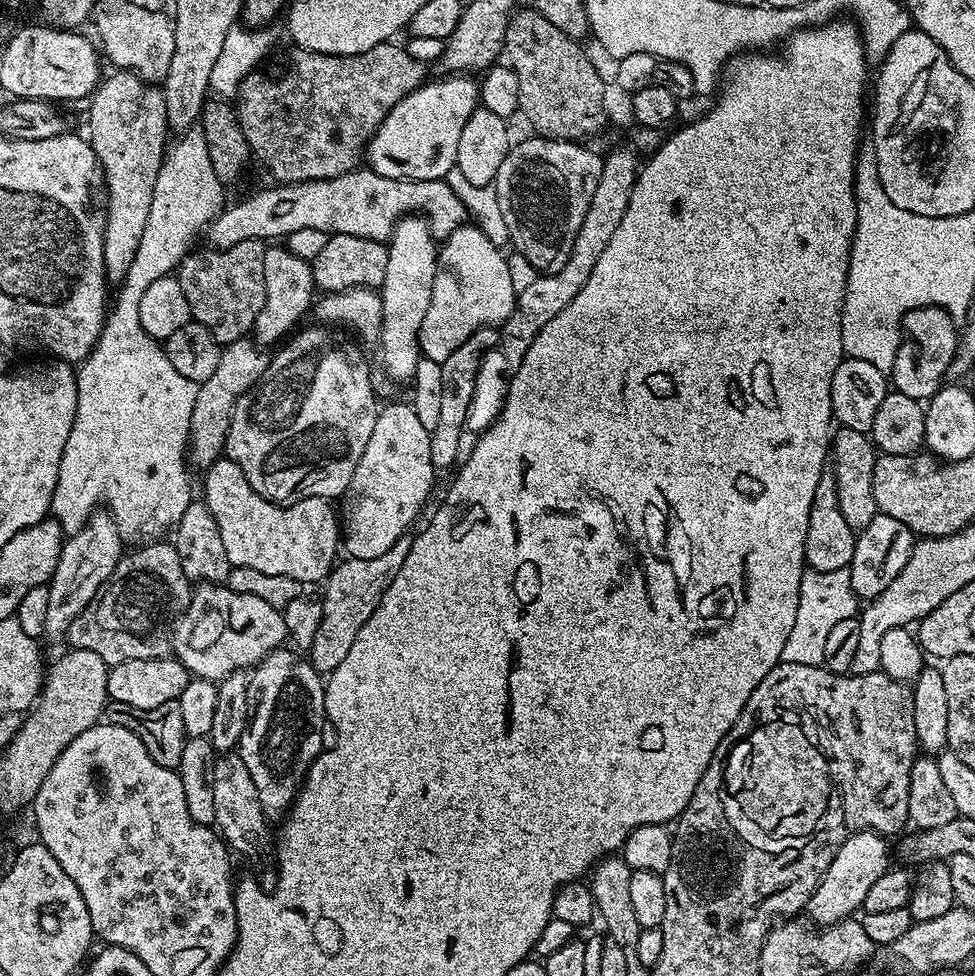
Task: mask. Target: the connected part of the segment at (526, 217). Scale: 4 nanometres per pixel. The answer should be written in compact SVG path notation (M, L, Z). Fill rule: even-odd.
M537 134L530 135L529 140L521 144L513 143L502 161L495 176L499 209L509 231L510 244L515 251L525 256L530 266L540 274L557 272L566 266L572 253L574 238L582 230L582 218L590 210L590 198L594 198L594 186L602 178L604 156L583 148L584 144L571 140L551 140Z

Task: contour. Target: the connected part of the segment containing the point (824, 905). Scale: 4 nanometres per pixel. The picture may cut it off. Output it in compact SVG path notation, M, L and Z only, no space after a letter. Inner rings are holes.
M855 832L853 836L848 836L846 842L842 842L838 854L834 854L834 862L830 862L826 874L820 880L820 885L816 887L814 894L808 900L807 919L813 925L827 926L837 924L839 920L849 919L853 914L856 914L856 911L859 913L864 907L864 899L870 886L874 886L874 882L878 882L878 878L882 878L882 874L889 871L888 852L890 856L890 844L889 848L888 844L889 841L878 832Z

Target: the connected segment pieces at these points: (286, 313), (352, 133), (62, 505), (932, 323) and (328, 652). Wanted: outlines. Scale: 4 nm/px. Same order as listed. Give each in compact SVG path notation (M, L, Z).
M287 246L265 247L262 270L266 282L266 298L262 302L262 310L258 310L258 318L254 322L251 335L256 343L261 346L276 343L276 345L279 345L301 323L299 320L307 312L309 315L314 304L312 292L315 293L317 287L312 277L311 263L298 258L298 254L290 254Z
M385 42L362 54L349 56L327 56L303 50L293 53L292 65L281 80L276 76L263 76L260 70L252 71L240 81L240 91L234 97L236 118L251 155L255 159L257 156L265 170L276 179L273 181L280 184L329 180L353 171L361 163L368 141L386 114L426 80L425 64L418 62L418 58L410 58L407 47L400 45L399 48L396 42Z
M193 126L183 133L181 140L171 141L170 147L164 153L164 161L158 170L158 178L154 182L154 202L150 202L150 218L146 218L146 230L142 230L142 242L138 242L138 254L134 254L134 262L130 262L130 270L126 270L126 278L118 285L120 292L116 296L116 306L111 307L110 313L104 322L104 329L100 331L100 337L96 347L88 357L82 361L76 372L76 385L78 386L78 406L76 407L76 417L74 426L70 430L70 438L66 438L66 450L62 450L62 462L59 463L58 482L55 483L54 494L51 496L50 512L53 519L59 521L61 533L71 534L82 530L82 526L87 522L92 513L101 507L100 504L105 500L107 511L112 513L114 522L118 526L121 536L131 538L131 536L148 536L144 538L160 538L164 531L175 529L176 523L186 514L186 506L194 503L192 496L192 484L188 481L189 465L186 463L186 453L188 450L188 436L190 435L190 418L194 414L194 398L198 385L190 382L190 378L182 378L174 366L170 366L170 358L164 352L161 341L154 339L146 330L142 330L142 321L138 318L138 302L142 302L142 294L158 278L173 275L179 269L180 261L188 255L192 244L196 240L196 235L203 233L211 224L212 219L219 212L224 211L226 199L224 200L225 185L220 183L219 178L214 174L214 166L210 166L210 154L206 150L206 138L199 127Z
M915 308L907 312L902 321L898 354L890 373L891 387L906 394L906 398L921 402L931 400L947 377L948 367L956 353L957 339L957 321L945 308Z
M404 535L394 542L392 549L378 558L344 558L328 573L322 584L322 623L318 626L318 634L314 634L314 642L306 650L306 659L315 666L317 672L330 673L338 667L342 658L346 658L354 638L358 638L358 630L362 630L362 626L366 626L366 618L378 610L382 594L386 594L398 570L402 570L402 562L406 562L411 545L412 536Z

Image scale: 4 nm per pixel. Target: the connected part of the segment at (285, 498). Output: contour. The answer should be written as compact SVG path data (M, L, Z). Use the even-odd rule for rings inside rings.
M301 327L279 349L281 352L269 359L268 369L260 375L260 383L253 386L246 394L242 394L242 398L238 398L238 402L234 406L234 414L230 418L230 430L226 434L223 455L240 467L242 474L246 474L246 482L250 482L250 486L254 486L254 490L258 494L262 494L262 498L272 500L275 504L293 504L306 498L322 498L331 501L332 496L336 496L336 498L343 497L345 490L350 486L350 478L354 475L354 468L358 464L358 460L362 458L362 452L366 449L366 442L369 441L370 434L373 433L374 429L378 403L376 404L376 392L372 389L372 376L368 373L367 366L360 360L351 360L336 345L336 340L332 337L333 329L331 327L316 327L320 328Z

